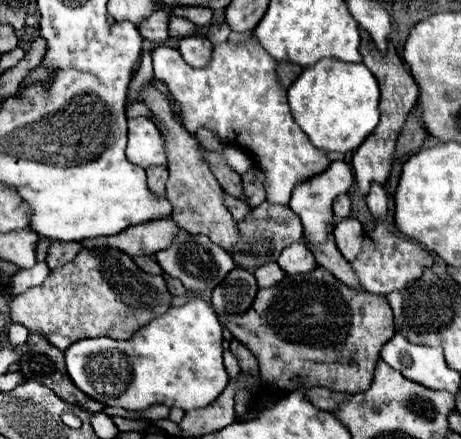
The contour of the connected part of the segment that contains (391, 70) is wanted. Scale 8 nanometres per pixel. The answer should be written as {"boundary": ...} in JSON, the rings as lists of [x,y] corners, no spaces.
{"boundary":[[[361,28],[361,56],[363,56],[363,64],[373,72],[373,76],[379,82],[379,90],[381,90],[381,120],[375,126],[375,132],[371,132],[371,136],[367,136],[367,140],[357,148],[357,152],[353,154],[353,172],[355,172],[355,184],[359,186],[361,194],[369,192],[371,182],[379,182],[385,184],[389,172],[391,172],[391,164],[393,164],[393,152],[395,152],[395,142],[397,136],[401,132],[401,126],[407,120],[407,114],[413,110],[417,96],[419,96],[419,88],[413,80],[413,76],[409,74],[409,70],[405,68],[405,64],[401,62],[401,58],[397,56],[395,48],[389,44],[387,52],[379,52],[375,42],[371,40],[371,36]]]}

